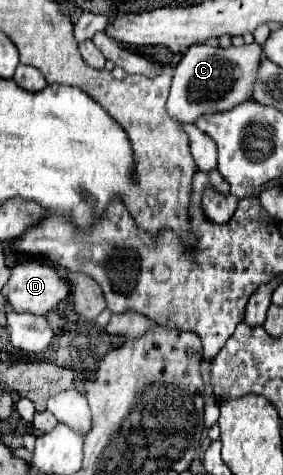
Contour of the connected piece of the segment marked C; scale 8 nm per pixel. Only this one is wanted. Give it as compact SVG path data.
M259 44L235 48L189 48L175 68L173 86L167 100L169 116L181 122L195 122L201 114L225 112L249 100L249 88L253 88L261 58L263 54Z

